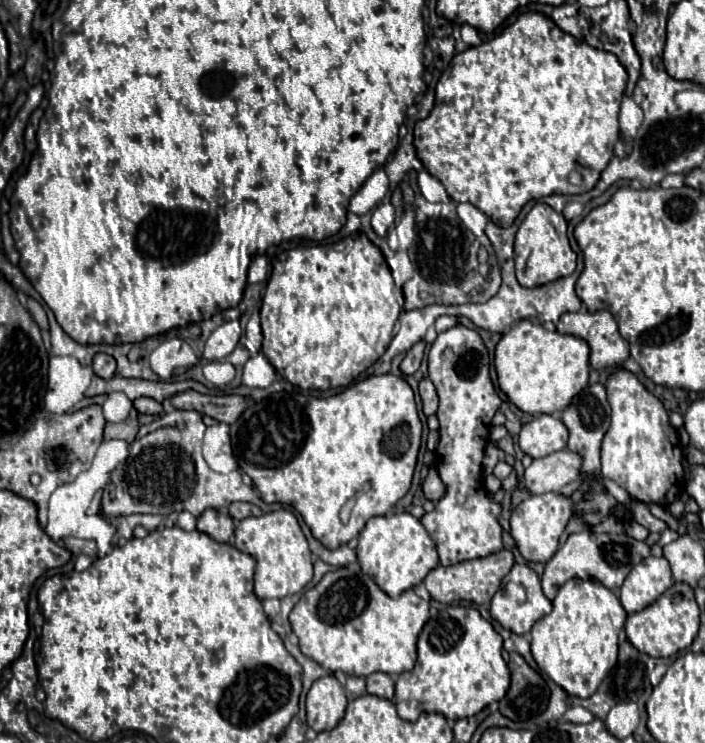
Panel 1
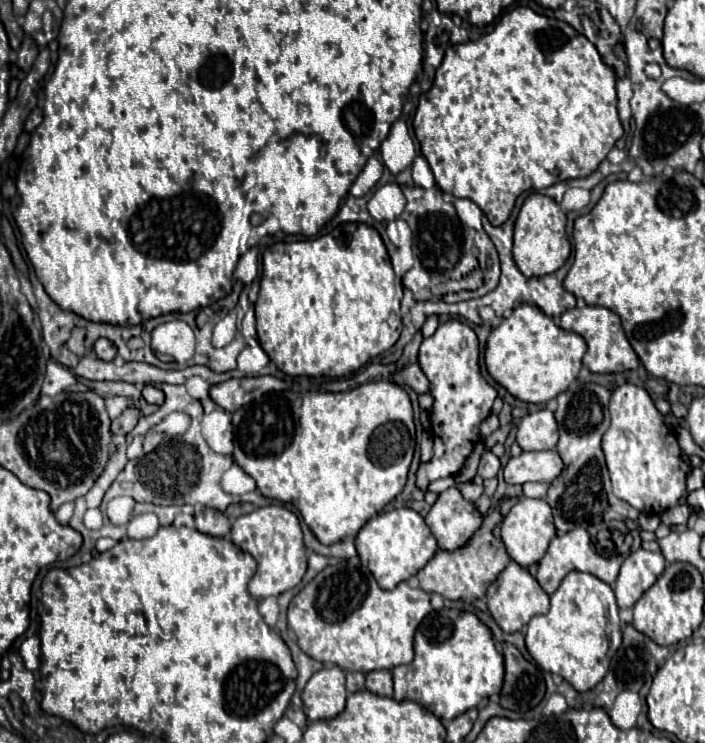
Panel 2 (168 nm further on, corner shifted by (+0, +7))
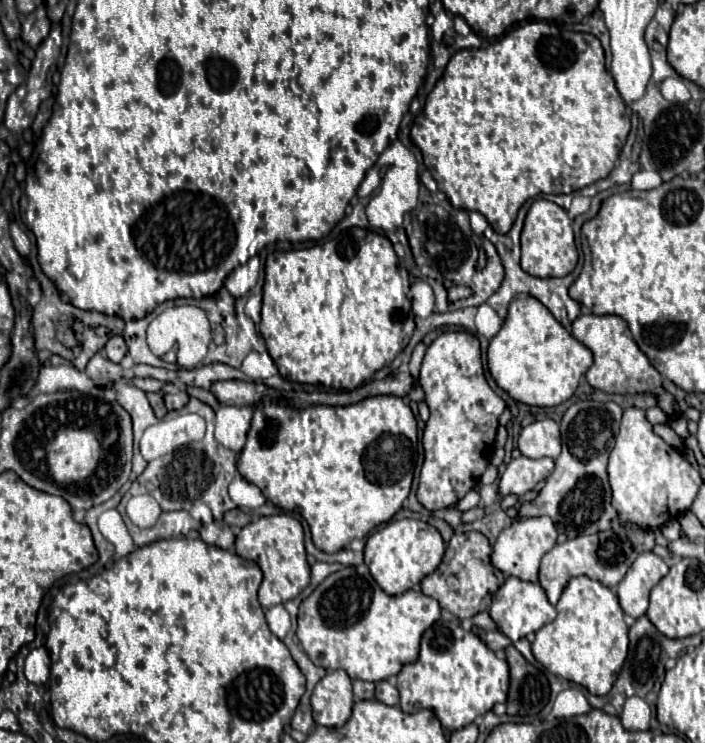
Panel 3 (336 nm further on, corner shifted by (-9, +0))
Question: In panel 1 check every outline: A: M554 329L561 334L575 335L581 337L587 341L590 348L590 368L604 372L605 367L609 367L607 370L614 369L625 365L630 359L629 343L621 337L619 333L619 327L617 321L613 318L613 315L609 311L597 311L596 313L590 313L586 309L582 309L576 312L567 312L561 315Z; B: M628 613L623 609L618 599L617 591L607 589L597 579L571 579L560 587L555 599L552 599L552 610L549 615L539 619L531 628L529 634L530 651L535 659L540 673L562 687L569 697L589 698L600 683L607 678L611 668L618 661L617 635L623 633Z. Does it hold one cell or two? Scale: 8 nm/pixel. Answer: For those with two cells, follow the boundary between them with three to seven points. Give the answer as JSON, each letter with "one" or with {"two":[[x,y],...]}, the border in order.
{"A":"one","B":"one"}

